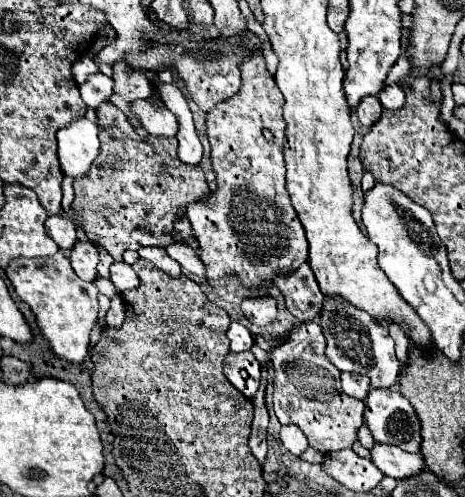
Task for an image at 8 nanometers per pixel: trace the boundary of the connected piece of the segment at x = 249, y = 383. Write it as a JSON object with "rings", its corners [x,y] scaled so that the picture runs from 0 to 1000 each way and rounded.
{"rings":[[[540,704],[505,712],[497,708],[484,724],[484,761],[531,801],[544,801],[553,781],[557,781],[557,757],[561,757],[561,736],[553,720],[544,716]]]}

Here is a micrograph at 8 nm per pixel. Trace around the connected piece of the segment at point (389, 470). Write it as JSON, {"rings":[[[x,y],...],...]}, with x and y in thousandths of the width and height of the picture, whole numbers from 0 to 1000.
{"rings":[[[806,893],[798,905],[798,926],[828,958],[849,966],[892,958],[918,942],[905,913],[875,913],[837,893]]]}

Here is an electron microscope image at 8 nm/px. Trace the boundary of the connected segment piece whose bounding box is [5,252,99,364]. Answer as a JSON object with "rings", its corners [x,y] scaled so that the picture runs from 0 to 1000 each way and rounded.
{"rings":[[[135,507],[101,519],[32,519],[19,527],[11,551],[41,600],[67,616],[114,708],[157,732],[174,732],[191,712],[191,668],[209,648],[209,575],[200,567],[170,563]]]}

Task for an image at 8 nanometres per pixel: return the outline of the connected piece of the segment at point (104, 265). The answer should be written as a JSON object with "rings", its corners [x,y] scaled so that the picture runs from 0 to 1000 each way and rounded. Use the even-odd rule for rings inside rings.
{"rings":[[[213,499],[213,555],[217,559],[234,559],[234,539],[239,539],[239,531],[247,527],[222,499]]]}

